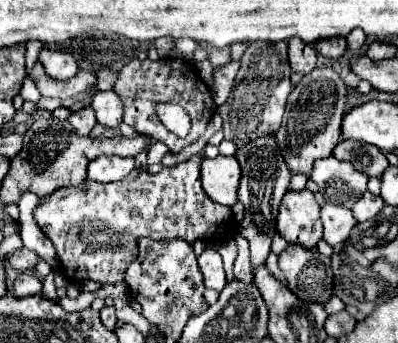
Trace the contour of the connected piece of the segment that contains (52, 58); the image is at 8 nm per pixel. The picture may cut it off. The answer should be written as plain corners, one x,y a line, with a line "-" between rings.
42,49
38,57
46,69
46,73
54,79
70,79
78,71
78,63
70,53
56,49

